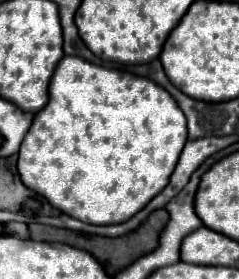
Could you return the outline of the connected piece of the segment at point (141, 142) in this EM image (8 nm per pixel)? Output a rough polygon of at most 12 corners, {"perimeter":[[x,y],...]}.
{"perimeter":[[66,55],[22,183],[92,225],[168,185],[186,117],[150,79]]}

